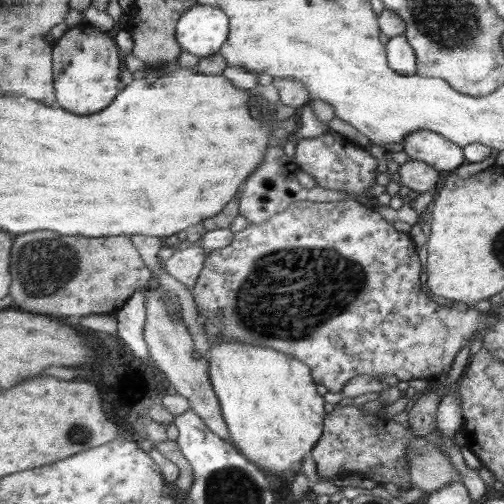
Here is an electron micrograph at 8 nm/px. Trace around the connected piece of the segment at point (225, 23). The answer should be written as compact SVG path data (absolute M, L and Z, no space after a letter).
M197 3L178 18L175 35L183 51L198 57L219 52L229 34L229 20L218 7Z

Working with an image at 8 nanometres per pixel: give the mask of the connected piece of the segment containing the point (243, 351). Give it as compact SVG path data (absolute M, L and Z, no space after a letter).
M220 342L212 344L206 354L208 377L218 397L222 416L227 424L233 445L259 469L268 468L274 474L283 476L292 464L304 460L313 446L320 440L323 420L330 408L326 408L324 397L317 392L317 385L310 367L304 362L288 358L276 350L250 346L240 342Z

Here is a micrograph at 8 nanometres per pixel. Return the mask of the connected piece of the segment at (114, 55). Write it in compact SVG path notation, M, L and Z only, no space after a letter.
M88 22L69 27L53 45L53 85L56 106L74 114L94 114L108 106L119 93L118 74L123 56L115 40Z

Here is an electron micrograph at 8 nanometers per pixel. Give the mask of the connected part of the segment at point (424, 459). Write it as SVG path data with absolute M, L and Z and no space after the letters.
M414 437L408 443L408 474L414 487L427 493L450 481L462 481L462 474L452 466L448 456L424 437Z

